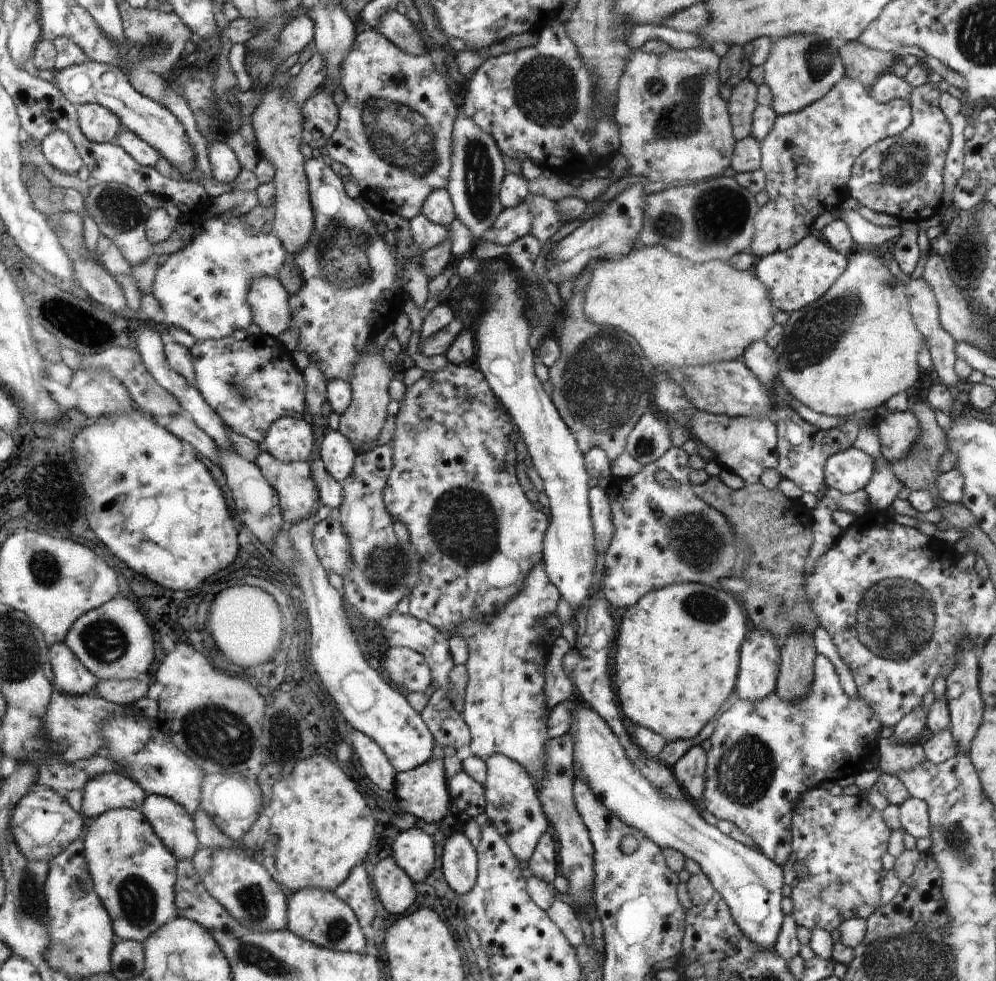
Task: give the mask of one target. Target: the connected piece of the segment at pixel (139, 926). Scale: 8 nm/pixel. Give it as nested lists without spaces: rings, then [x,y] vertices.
[[[114,809],[89,826],[85,839],[86,856],[98,894],[113,916],[118,939],[145,943],[157,930],[180,917],[177,903],[179,858],[154,830],[146,813],[140,809]]]

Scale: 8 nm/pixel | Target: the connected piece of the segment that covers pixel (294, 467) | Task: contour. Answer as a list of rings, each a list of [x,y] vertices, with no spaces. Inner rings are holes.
[[[263,447],[261,451],[262,453],[257,457],[255,463],[267,481],[276,489],[284,522],[294,525],[314,516],[318,510],[318,493],[320,490],[316,490],[317,484],[314,484],[314,480],[312,480],[313,474],[310,474],[310,464],[302,461],[286,463],[274,458]]]

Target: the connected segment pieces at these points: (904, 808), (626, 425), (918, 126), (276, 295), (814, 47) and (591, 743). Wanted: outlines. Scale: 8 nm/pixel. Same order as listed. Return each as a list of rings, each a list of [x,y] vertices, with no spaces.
[[[908,797],[899,806],[899,819],[902,830],[912,834],[914,838],[930,836],[932,824],[930,824],[929,805],[926,804],[926,801]]]
[[[602,259],[591,261],[574,280],[572,296],[562,308],[565,313],[558,336],[558,340],[562,340],[562,360],[557,360],[553,367],[549,368],[549,380],[552,382],[552,397],[557,411],[576,437],[582,454],[598,447],[608,454],[610,459],[610,452],[620,454],[625,451],[627,436],[638,420],[651,411],[653,402],[657,399],[658,383],[665,376],[658,367],[650,364],[644,349],[629,334],[614,327],[598,325],[585,315],[588,279],[591,278],[591,268],[595,267],[598,260]]]
[[[894,73],[881,74],[871,91],[874,100],[883,103],[894,99],[909,101],[911,123],[900,135],[886,137],[862,152],[854,176],[849,178],[849,194],[874,212],[896,216],[900,222],[919,223],[930,218],[934,206],[942,200],[942,168],[950,146],[950,124],[938,106],[940,92],[932,82],[913,87]]]
[[[261,275],[252,280],[247,300],[254,310],[254,321],[261,328],[260,334],[278,337],[292,324],[290,294],[276,276]]]
[[[793,34],[773,42],[763,68],[765,83],[773,96],[771,108],[777,115],[801,111],[828,95],[830,89],[841,82],[845,77],[845,65],[842,64],[840,52],[831,52],[830,49],[824,38],[814,35]]]
[[[575,698],[572,699],[572,704],[574,704],[573,719],[568,734],[573,736],[575,774],[577,772],[588,782],[588,786],[596,794],[598,800],[610,808],[614,812],[614,816],[617,816],[622,822],[635,829],[640,829],[660,848],[670,847],[681,852],[686,859],[692,858],[702,868],[703,874],[709,879],[715,892],[718,892],[726,901],[729,912],[742,934],[763,949],[774,949],[782,926],[782,918],[784,918],[784,912],[780,908],[780,900],[782,900],[782,886],[784,886],[785,880],[782,880],[780,865],[776,866],[765,853],[748,847],[744,843],[732,839],[730,835],[722,833],[716,825],[706,823],[701,816],[700,806],[688,797],[676,800],[662,795],[655,786],[650,784],[649,780],[646,780],[632,766],[618,737],[610,730],[607,722],[593,708],[584,707]]]

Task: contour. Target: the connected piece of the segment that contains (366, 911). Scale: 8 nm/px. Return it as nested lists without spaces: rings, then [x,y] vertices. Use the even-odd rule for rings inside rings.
[[[357,865],[350,871],[349,878],[340,887],[333,890],[357,913],[357,920],[361,922],[362,926],[371,924],[376,914],[371,885],[364,865]]]

